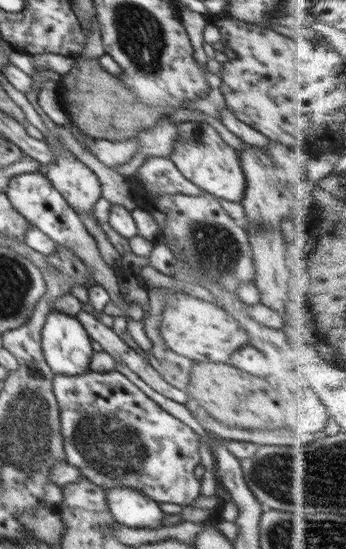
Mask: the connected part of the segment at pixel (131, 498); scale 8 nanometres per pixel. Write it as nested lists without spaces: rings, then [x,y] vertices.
[[[124,486],[107,488],[106,501],[116,522],[129,528],[156,529],[163,526],[164,512],[160,503],[147,495]]]

